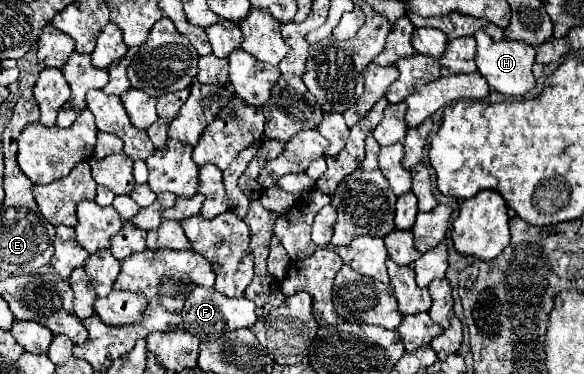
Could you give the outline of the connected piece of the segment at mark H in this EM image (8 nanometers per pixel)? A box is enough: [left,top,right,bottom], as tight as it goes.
[475,30,535,96]

